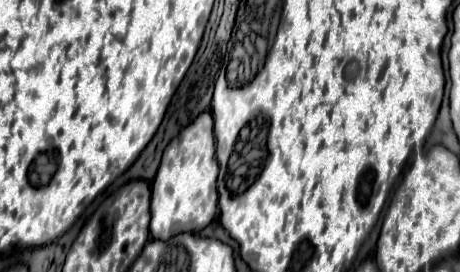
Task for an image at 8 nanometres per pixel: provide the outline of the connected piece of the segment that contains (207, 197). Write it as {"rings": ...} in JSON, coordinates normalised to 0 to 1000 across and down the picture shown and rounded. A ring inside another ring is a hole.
{"rings":[[[459,415],[428,423],[354,555],[341,643],[328,673],[328,871],[367,879],[393,849],[437,849],[472,790],[467,504]]]}

